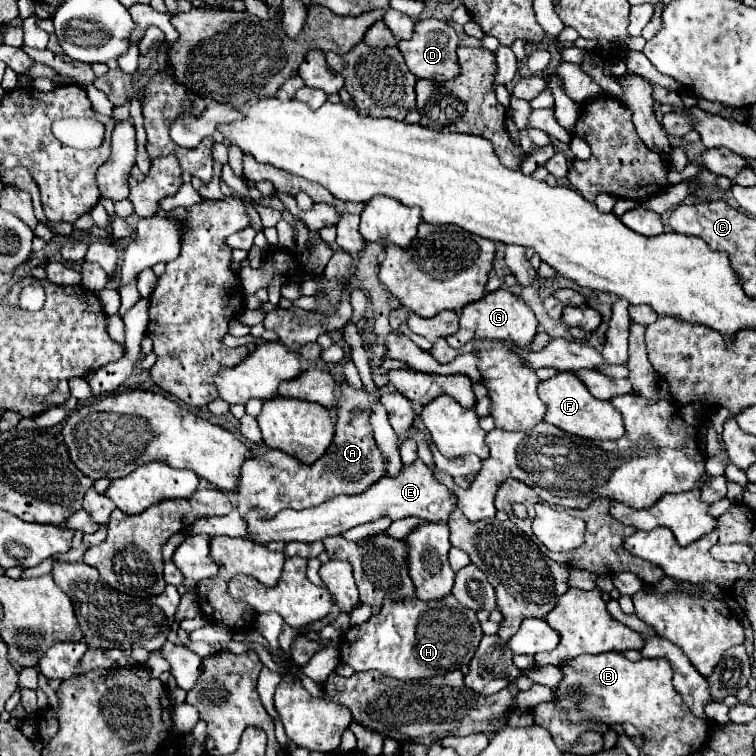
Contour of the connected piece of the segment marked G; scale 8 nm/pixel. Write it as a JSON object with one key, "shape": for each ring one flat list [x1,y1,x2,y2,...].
{"shape":[[498,289,486,293,480,301,466,305,460,313,460,329,456,335,448,337,446,341,452,347,462,347,472,339,496,339,496,341,514,341,514,345,528,345,536,335,538,321,532,309,514,293,506,289]]}

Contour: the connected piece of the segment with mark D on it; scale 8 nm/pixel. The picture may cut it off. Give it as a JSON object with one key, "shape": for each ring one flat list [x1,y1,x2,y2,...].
{"shape":[[422,19,414,27,414,37,408,41,398,41,398,49,408,65,408,69,418,77,418,79,430,79,438,83,446,83,454,79,460,73,458,57,456,57,456,47,458,47,458,35,456,31,440,19]]}

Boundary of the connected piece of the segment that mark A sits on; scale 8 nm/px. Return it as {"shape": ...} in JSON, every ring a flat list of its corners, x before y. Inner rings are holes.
{"shape":[[342,381,340,383,340,397,336,401,336,435,332,445,326,449,326,453,312,465,306,465,302,461,298,461,296,457,290,457,282,451,276,449,266,449,258,455,254,455,252,459,248,459,242,465,242,473,240,473,240,485,236,489,236,507,242,519,246,519,246,513,250,509,258,509,258,513,262,513,262,517,274,517,274,513,282,511,282,509,308,509,308,505,320,505,324,501,328,501,330,497,342,495,342,493,364,493,366,489,370,489,370,485,374,485,374,481,382,479,382,475,386,473,386,457,380,453,380,449,376,447,374,441,374,431,370,427,370,415,372,415,372,405,380,399,380,391,376,393,368,393,364,387,362,389,352,389,350,383]]}

